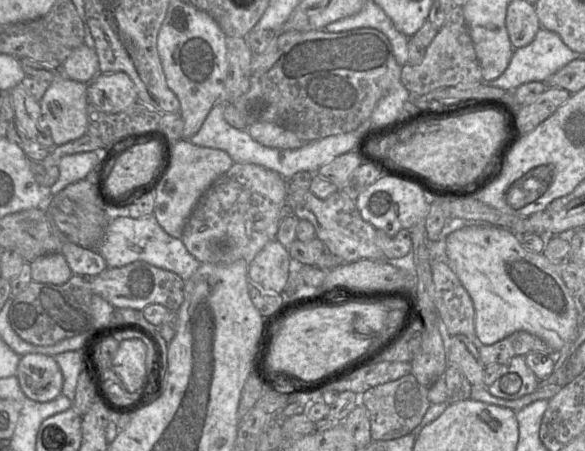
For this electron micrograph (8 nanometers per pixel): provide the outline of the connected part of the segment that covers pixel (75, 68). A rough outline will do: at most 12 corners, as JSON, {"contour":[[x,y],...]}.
{"contour":[[82,44],[59,71],[90,83],[100,73],[96,50]]}

